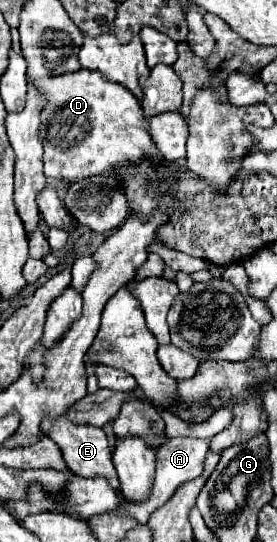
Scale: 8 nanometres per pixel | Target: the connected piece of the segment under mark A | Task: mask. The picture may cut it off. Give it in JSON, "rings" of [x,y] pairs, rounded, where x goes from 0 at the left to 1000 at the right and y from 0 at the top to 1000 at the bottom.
{"rings":[[[603,810],[574,828],[567,828],[567,869],[560,869],[560,884],[552,884],[552,906],[538,913],[538,921],[523,928],[437,928],[437,935],[422,935],[422,943],[401,943],[408,950],[480,950],[480,958],[495,958],[495,965],[531,965],[538,950],[596,932],[610,924],[610,917],[639,906],[646,895],[704,884],[726,876],[733,869],[733,851],[740,851],[740,836],[755,832],[755,810]]]}

